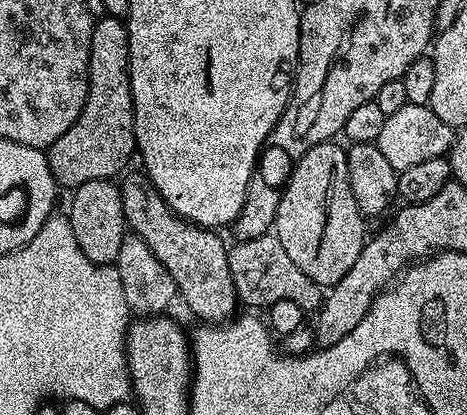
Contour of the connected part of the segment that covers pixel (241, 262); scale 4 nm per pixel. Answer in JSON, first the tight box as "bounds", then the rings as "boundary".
{"bounds":[229,235,322,314],"boundary":[[[276,235],[237,240],[234,245],[229,248],[229,265],[237,299],[242,305],[250,304],[253,307],[250,309],[253,310],[267,310],[275,302],[286,300],[295,302],[295,306],[299,306],[306,314],[316,313],[321,307],[322,285],[311,282],[311,278],[307,278],[307,274],[303,274],[303,270],[299,270],[299,266],[291,262],[291,257],[288,256],[287,250],[283,250]]]}

